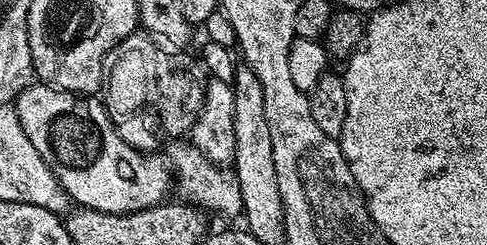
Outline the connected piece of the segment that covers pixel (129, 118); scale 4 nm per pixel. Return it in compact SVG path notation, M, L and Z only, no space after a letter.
M136 33L122 39L106 54L103 62L102 88L105 93L105 106L112 121L119 130L119 135L135 150L149 153L157 145L157 137L145 114L139 113L137 103L151 99L158 64L162 62L164 52L153 45L150 38Z

